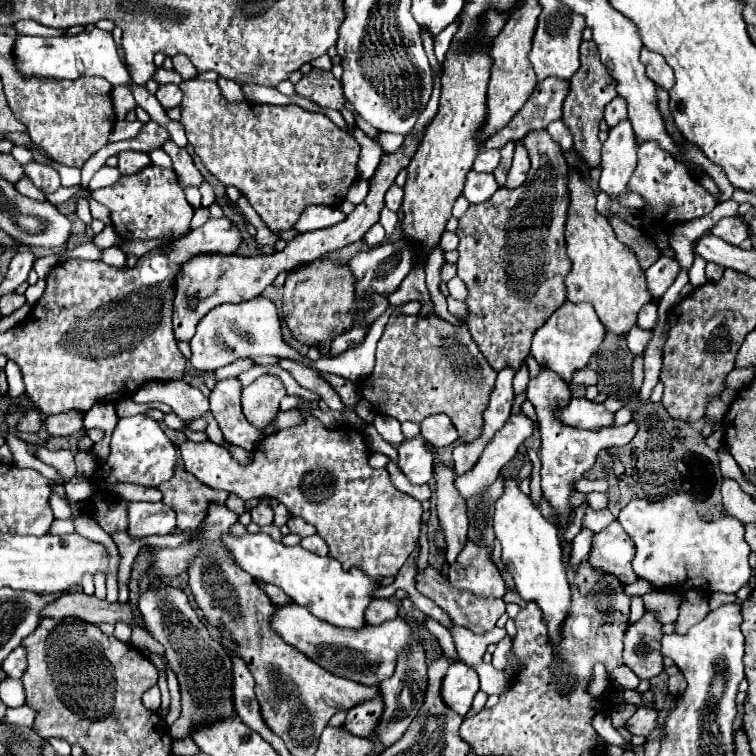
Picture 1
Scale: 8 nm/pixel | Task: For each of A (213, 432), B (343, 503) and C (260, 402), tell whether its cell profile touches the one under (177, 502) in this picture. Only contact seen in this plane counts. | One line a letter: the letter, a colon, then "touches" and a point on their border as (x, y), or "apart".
A: apart
B: touches (199, 478)
C: apart

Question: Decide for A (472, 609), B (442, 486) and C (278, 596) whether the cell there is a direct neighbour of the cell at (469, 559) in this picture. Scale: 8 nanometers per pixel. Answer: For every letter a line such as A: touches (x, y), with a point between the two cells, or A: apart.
A: touches (471, 592)
B: touches (459, 554)
C: apart

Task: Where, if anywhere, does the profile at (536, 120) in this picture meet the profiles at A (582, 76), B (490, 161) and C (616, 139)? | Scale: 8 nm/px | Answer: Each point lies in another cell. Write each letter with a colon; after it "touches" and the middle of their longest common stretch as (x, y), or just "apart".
A: touches (564, 99)
B: touches (491, 148)
C: apart

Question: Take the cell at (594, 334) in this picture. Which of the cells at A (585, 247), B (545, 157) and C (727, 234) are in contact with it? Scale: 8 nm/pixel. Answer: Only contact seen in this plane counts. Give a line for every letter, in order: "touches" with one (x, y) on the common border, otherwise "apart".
A: touches (593, 309)
B: touches (543, 324)
C: apart

